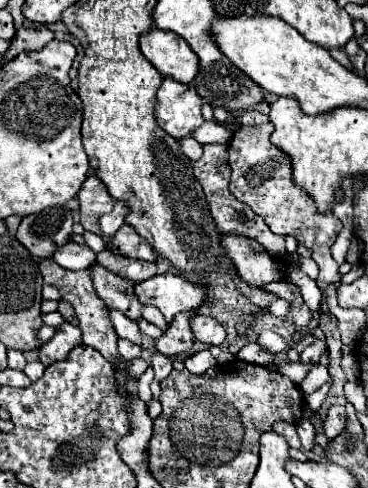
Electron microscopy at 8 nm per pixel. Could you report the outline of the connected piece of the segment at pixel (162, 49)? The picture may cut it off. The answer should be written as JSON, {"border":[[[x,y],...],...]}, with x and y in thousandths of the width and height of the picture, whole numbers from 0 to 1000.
{"border":[[[408,59],[402,72],[380,76],[380,105],[446,158],[516,174],[538,150],[538,117],[516,92],[467,64]]]}

